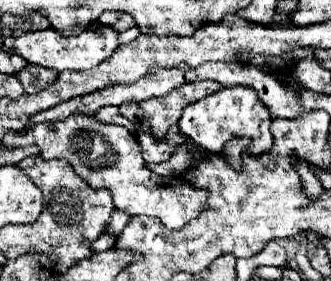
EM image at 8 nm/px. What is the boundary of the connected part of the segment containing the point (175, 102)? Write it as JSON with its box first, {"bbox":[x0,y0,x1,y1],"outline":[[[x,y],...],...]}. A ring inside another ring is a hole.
{"bbox":[138,80,222,138],"outline":[[[214,80],[190,82],[190,84],[182,84],[180,88],[168,92],[166,96],[138,102],[138,106],[144,112],[144,118],[150,122],[152,136],[164,138],[168,128],[178,124],[184,106],[188,106],[200,98],[206,98],[218,90],[222,90],[222,88]]]}

